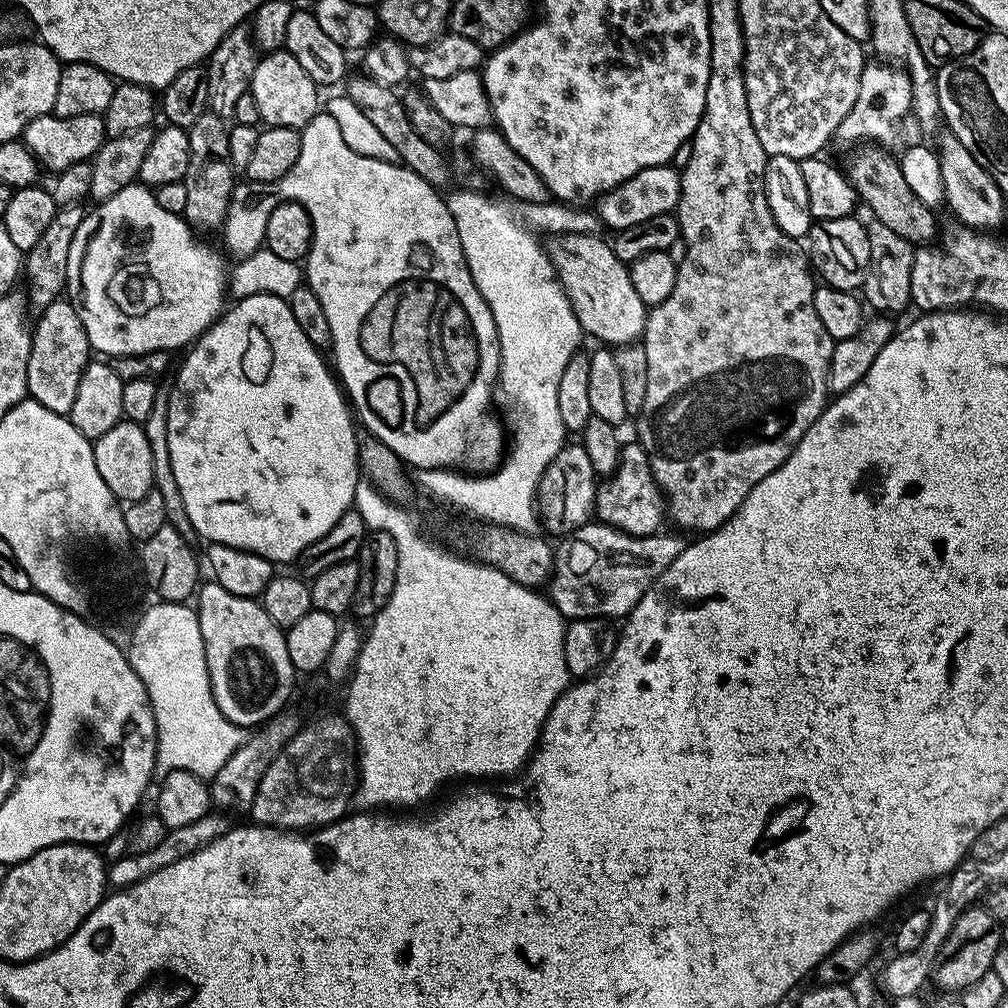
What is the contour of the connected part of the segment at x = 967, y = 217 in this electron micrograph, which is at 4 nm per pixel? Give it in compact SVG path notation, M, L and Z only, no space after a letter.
M941 131L938 138L940 138L938 155L942 170L946 208L949 208L960 219L957 221L963 227L977 230L996 230L992 228L998 227L1003 222L1006 202L994 182L994 178L990 178L990 174L985 168L978 166L974 154L970 154L970 150L966 150L966 146L962 146L962 142L958 142L958 138L953 132Z

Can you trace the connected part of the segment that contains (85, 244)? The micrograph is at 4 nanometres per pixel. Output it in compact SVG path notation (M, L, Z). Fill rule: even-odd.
M133 182L110 198L99 201L95 205L96 209L89 211L82 218L82 226L78 226L78 231L74 234L74 242L70 242L70 258L66 262L66 296L72 301L72 305L78 310L78 318L82 318L82 326L86 330L86 338L88 339L89 349L96 348L108 358L118 356L137 356L138 354L146 354L147 352L166 352L175 353L175 348L179 350L187 349L196 343L196 339L217 318L225 311L226 293L229 291L229 269L224 269L224 260L220 257L220 252L216 248L211 248L208 244L203 244L199 240L201 237L197 235L191 224L178 214L170 214L170 210L158 206L158 198L155 191L149 188L147 184Z

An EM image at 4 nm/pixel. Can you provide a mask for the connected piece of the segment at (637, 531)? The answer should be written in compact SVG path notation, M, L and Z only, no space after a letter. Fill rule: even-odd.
M638 442L620 449L620 465L596 490L595 519L611 528L621 528L631 536L655 536L666 520L664 491L656 485L646 450Z

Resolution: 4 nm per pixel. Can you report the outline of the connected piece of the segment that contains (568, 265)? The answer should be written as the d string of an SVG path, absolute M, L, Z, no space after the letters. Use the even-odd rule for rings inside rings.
M590 232L560 234L552 245L547 245L546 251L578 318L581 333L588 335L589 332L594 339L600 340L596 342L604 346L637 343L644 334L646 305L634 291L628 265L617 258L607 239L599 240L598 237Z

